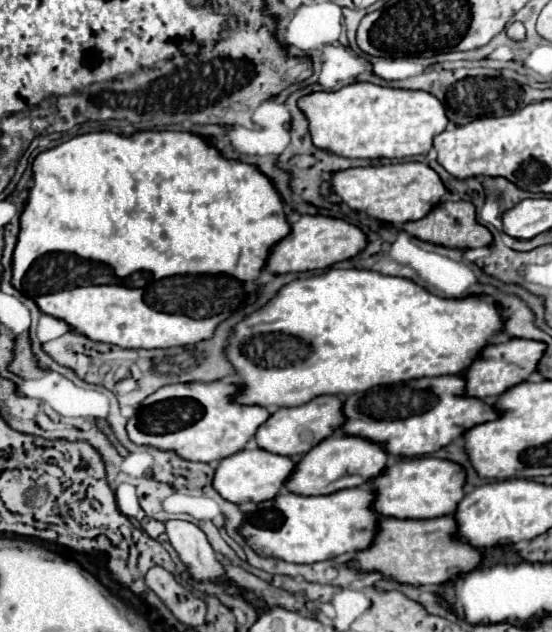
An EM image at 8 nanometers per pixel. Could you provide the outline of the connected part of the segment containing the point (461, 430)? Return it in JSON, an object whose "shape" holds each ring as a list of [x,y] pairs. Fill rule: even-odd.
{"shape":[[[463,376],[419,378],[391,386],[377,386],[367,392],[345,396],[345,424],[343,430],[351,436],[361,436],[385,446],[389,454],[425,456],[449,446],[473,426],[499,418],[499,412],[473,396],[467,396],[467,382]]]}

